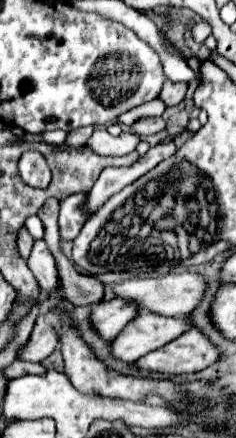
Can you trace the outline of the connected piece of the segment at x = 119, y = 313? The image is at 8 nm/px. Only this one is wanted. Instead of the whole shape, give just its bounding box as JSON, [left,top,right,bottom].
[92,297,136,341]

